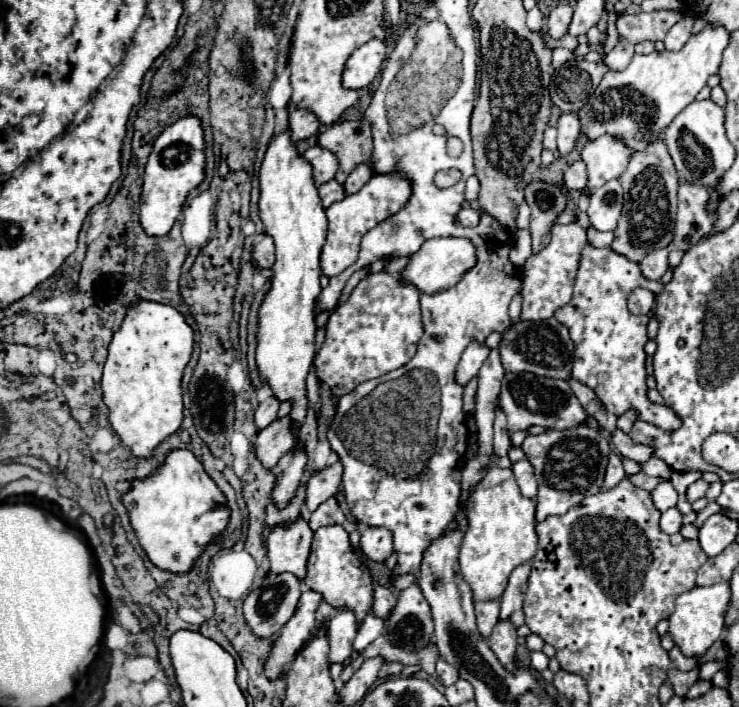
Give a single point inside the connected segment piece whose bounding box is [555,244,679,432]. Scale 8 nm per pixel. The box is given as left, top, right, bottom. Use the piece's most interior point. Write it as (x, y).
(609, 357)

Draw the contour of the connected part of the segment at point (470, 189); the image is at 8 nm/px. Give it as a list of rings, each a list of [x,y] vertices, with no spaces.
[[[471,176],[467,180],[467,188],[465,188],[465,200],[471,204],[471,202],[477,202],[477,196],[479,196],[479,180],[475,176]]]

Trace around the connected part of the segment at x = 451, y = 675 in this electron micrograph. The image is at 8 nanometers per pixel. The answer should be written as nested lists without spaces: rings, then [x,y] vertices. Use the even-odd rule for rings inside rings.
[[[443,658],[437,660],[437,674],[445,686],[451,686],[451,684],[455,684],[455,680],[459,680],[459,670],[455,666],[451,666],[449,662],[445,662]]]

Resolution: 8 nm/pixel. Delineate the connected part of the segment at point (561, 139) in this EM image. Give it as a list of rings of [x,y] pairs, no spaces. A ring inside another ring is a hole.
[[[563,114],[559,118],[559,126],[557,126],[557,150],[561,156],[567,156],[573,152],[573,148],[577,146],[579,138],[581,138],[581,122],[577,116],[573,114]]]

